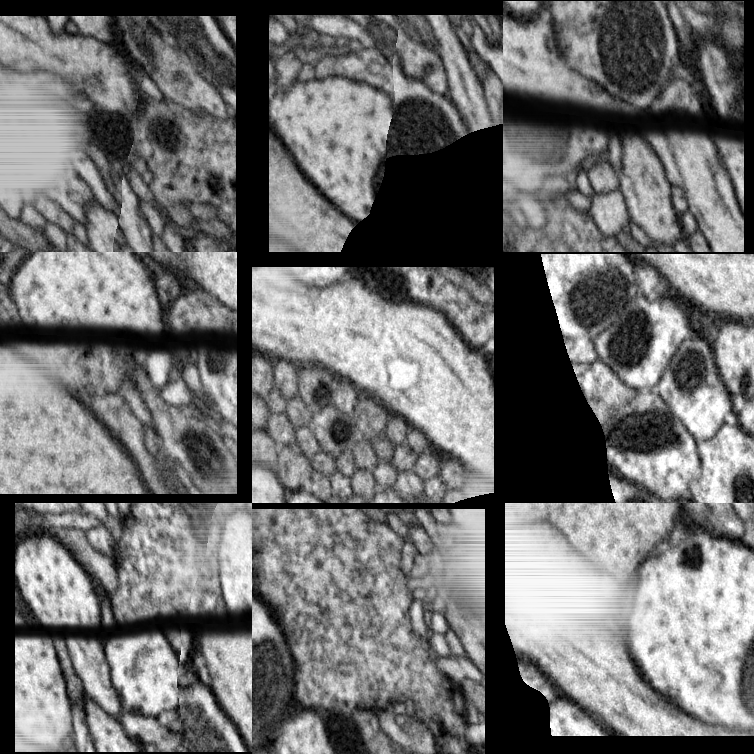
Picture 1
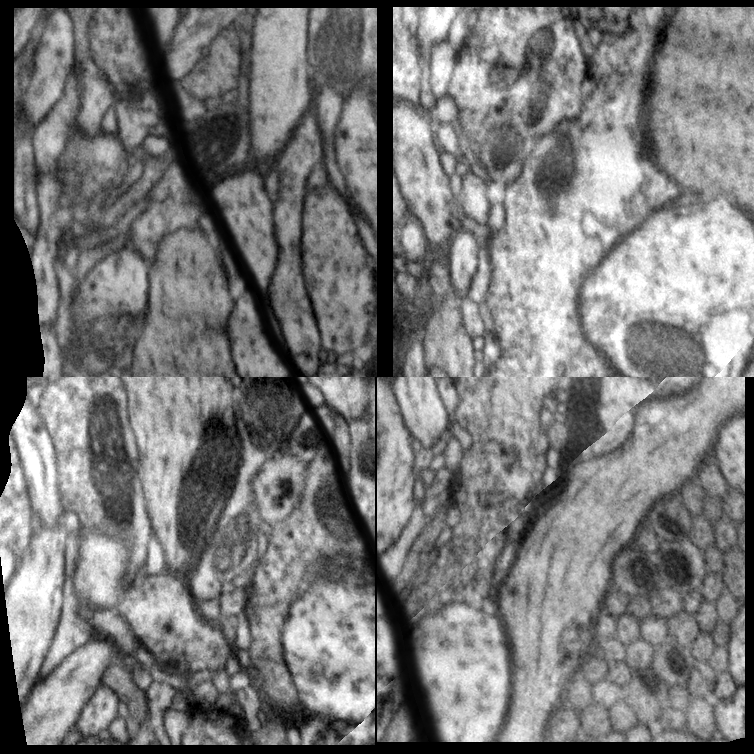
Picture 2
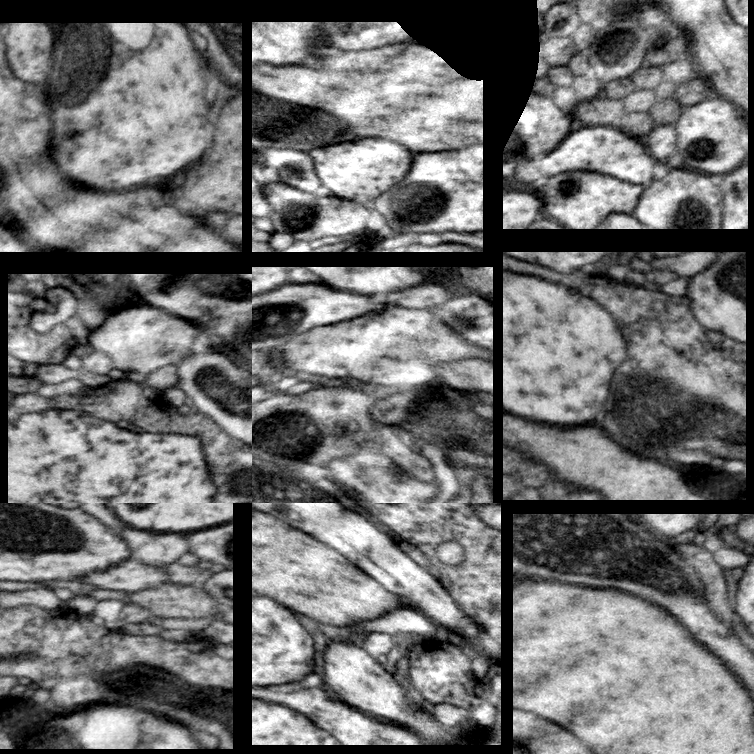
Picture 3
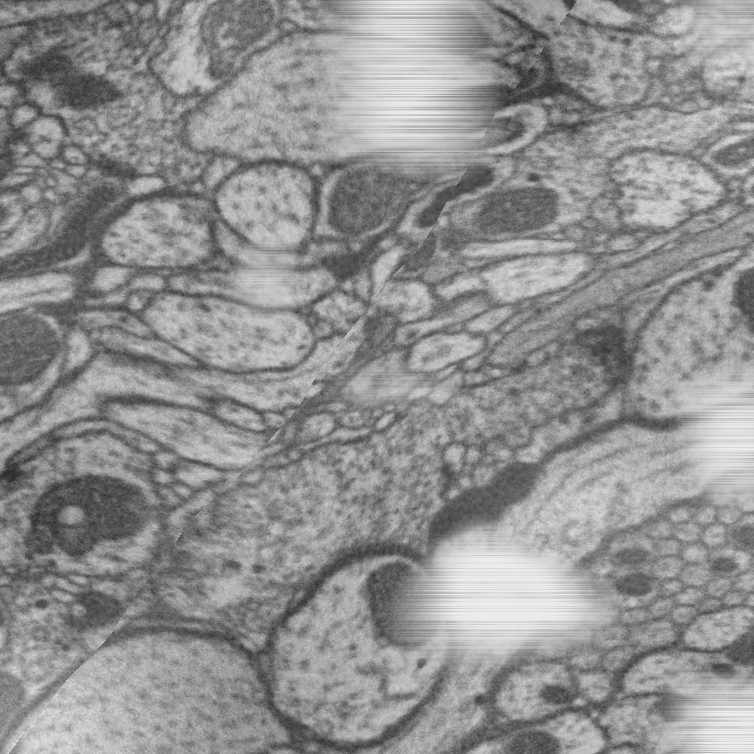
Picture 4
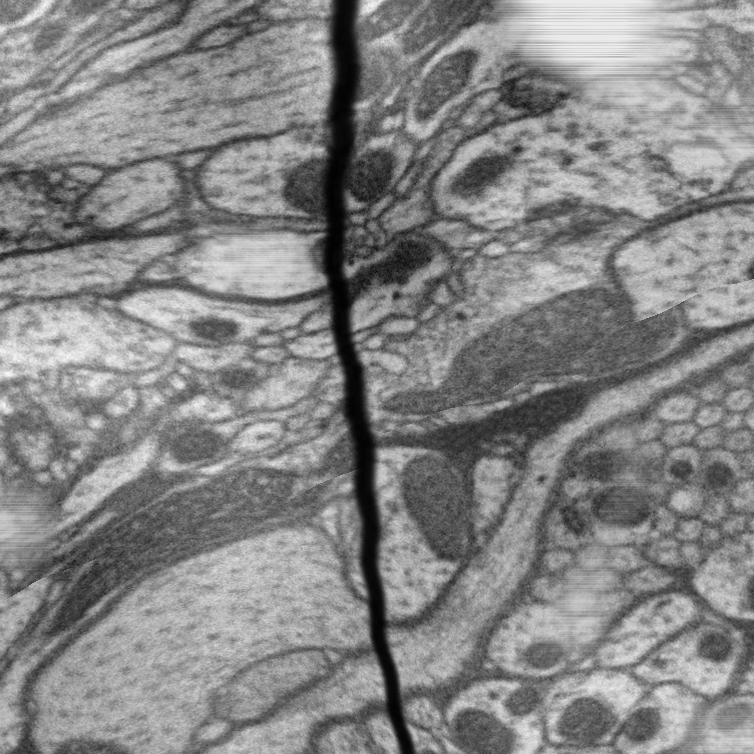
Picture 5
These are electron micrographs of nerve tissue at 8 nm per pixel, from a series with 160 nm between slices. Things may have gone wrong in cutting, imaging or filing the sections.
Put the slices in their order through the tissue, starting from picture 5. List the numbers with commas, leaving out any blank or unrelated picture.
5, 3, 2, 4, 1

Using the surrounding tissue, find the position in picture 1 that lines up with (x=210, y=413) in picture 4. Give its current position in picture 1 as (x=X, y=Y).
(x=667, y=160)

